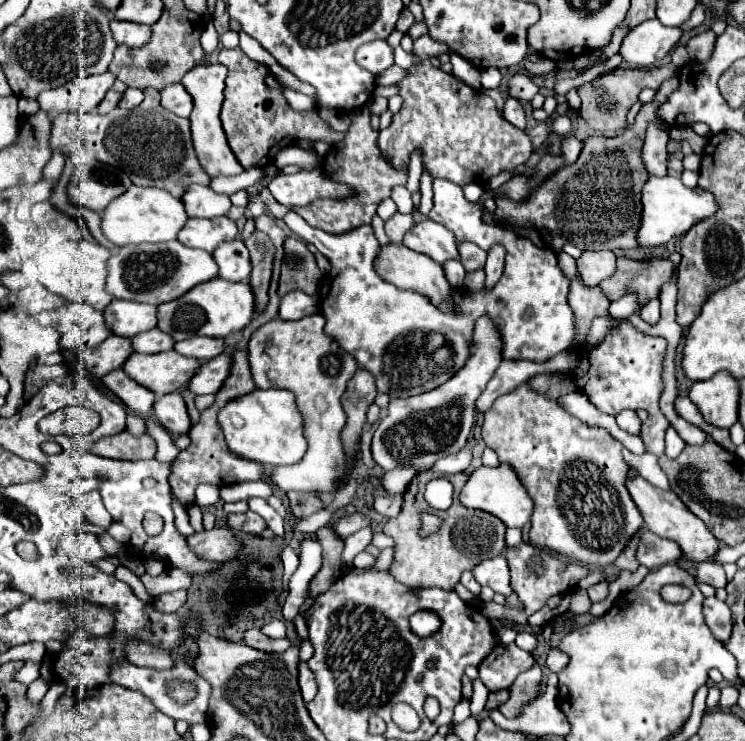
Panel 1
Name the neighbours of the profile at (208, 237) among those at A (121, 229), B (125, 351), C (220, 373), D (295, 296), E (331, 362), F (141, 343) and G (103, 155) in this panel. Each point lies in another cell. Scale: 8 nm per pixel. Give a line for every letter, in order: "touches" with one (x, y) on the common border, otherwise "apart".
A: touches (182, 228)
B: apart
C: apart
D: apart
E: apart
F: apart
G: apart

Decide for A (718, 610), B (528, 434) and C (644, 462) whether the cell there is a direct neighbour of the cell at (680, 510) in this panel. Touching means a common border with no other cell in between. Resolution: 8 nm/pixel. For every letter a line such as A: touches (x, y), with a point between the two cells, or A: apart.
A: apart
B: touches (634, 503)
C: touches (652, 484)

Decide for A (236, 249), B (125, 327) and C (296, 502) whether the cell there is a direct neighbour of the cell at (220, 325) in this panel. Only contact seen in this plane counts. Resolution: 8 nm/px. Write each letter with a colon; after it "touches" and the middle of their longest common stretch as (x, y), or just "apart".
A: touches (232, 280)
B: touches (157, 316)
C: apart

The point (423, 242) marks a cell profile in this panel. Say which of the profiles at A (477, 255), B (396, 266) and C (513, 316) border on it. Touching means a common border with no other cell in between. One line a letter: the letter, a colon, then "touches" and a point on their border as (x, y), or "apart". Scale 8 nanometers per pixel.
A: touches (457, 251)
B: touches (422, 253)
C: touches (445, 226)

